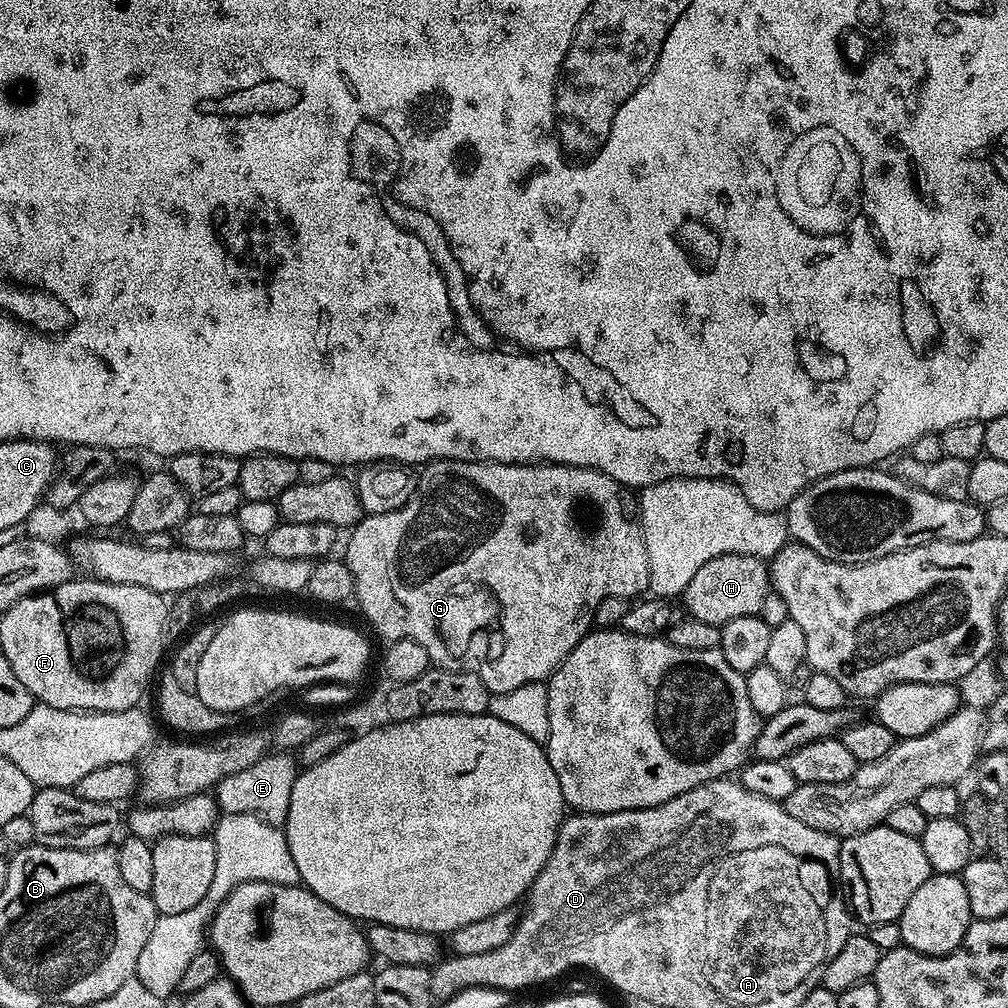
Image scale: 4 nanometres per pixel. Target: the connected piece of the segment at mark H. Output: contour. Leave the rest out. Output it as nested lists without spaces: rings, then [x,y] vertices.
[[[722,554],[718,558],[710,558],[710,562],[690,578],[682,603],[688,607],[689,617],[722,626],[734,618],[758,616],[769,590],[770,568],[765,561],[746,554]]]

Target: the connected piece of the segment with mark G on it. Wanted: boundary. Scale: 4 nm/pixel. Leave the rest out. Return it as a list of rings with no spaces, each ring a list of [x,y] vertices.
[[[433,460],[423,465],[421,472],[424,473],[419,473],[416,493],[408,499],[406,506],[402,506],[398,510],[390,510],[386,514],[365,515],[360,523],[351,529],[350,535],[352,537],[348,540],[346,563],[350,574],[354,578],[354,586],[356,587],[354,593],[355,603],[360,603],[360,608],[364,611],[365,618],[372,623],[373,630],[384,639],[384,642],[393,640],[413,640],[418,642],[418,646],[425,648],[429,661],[435,667],[454,670],[455,672],[478,674],[478,678],[482,678],[482,682],[487,686],[489,692],[493,694],[505,692],[506,690],[518,690],[518,686],[526,686],[530,682],[547,681],[548,677],[555,672],[556,667],[570,654],[570,650],[574,650],[574,646],[578,646],[578,642],[582,642],[582,638],[593,631],[598,602],[602,602],[602,598],[610,598],[611,596],[636,598],[648,592],[650,570],[648,569],[644,532],[640,528],[638,500],[634,495],[633,489],[625,488],[623,484],[614,482],[614,478],[610,478],[593,468],[575,468],[572,464],[497,464],[486,460]]]

